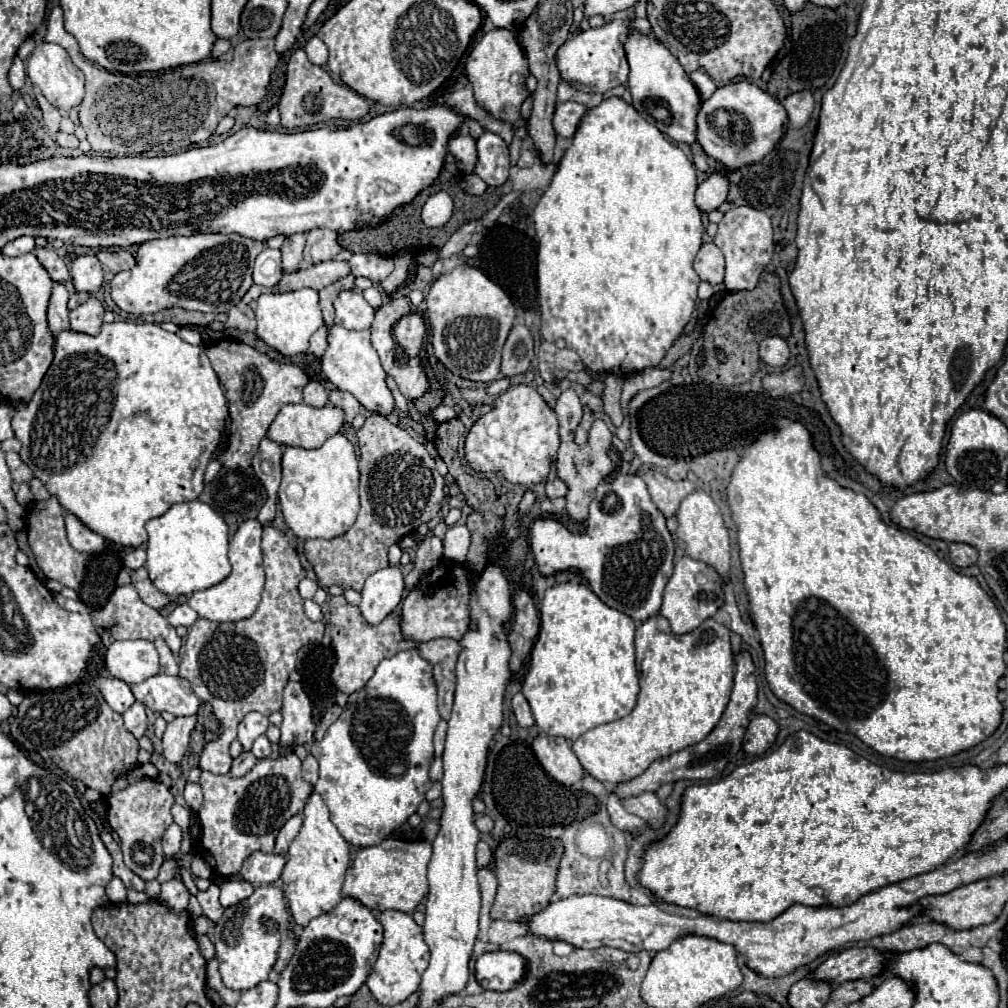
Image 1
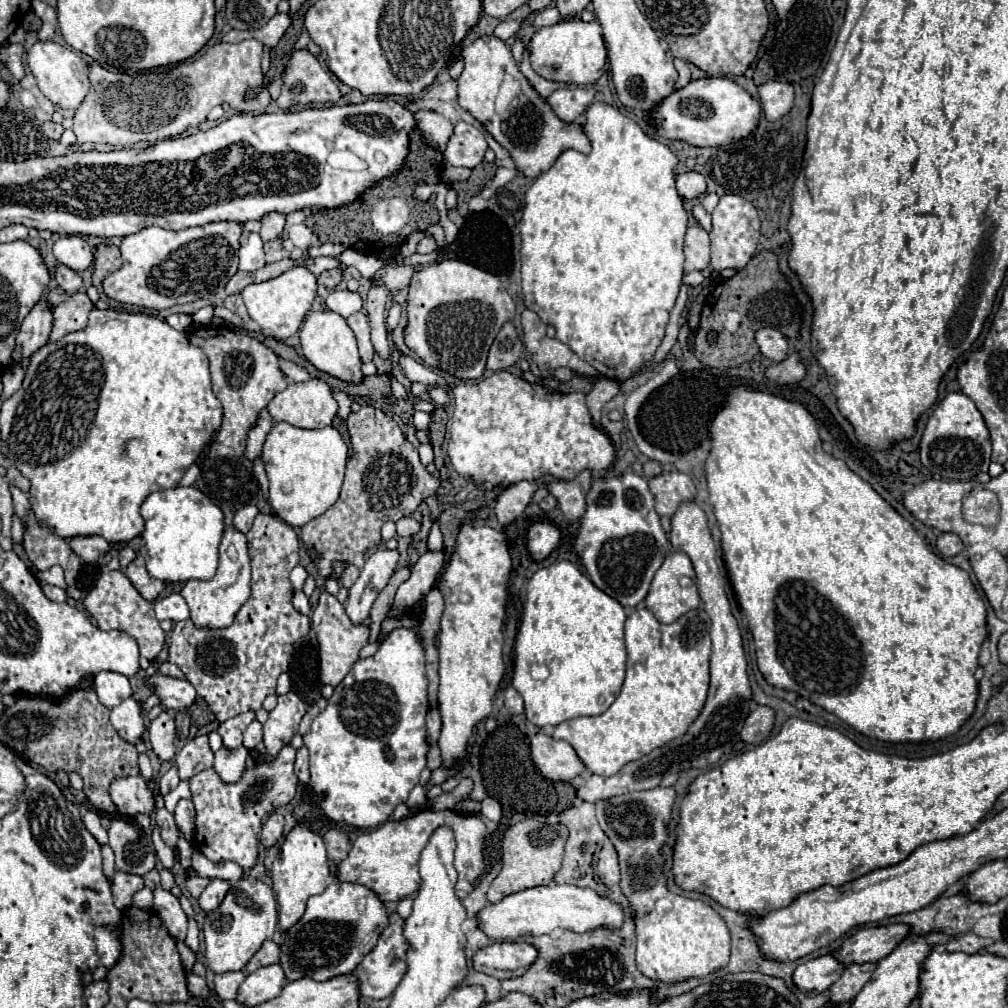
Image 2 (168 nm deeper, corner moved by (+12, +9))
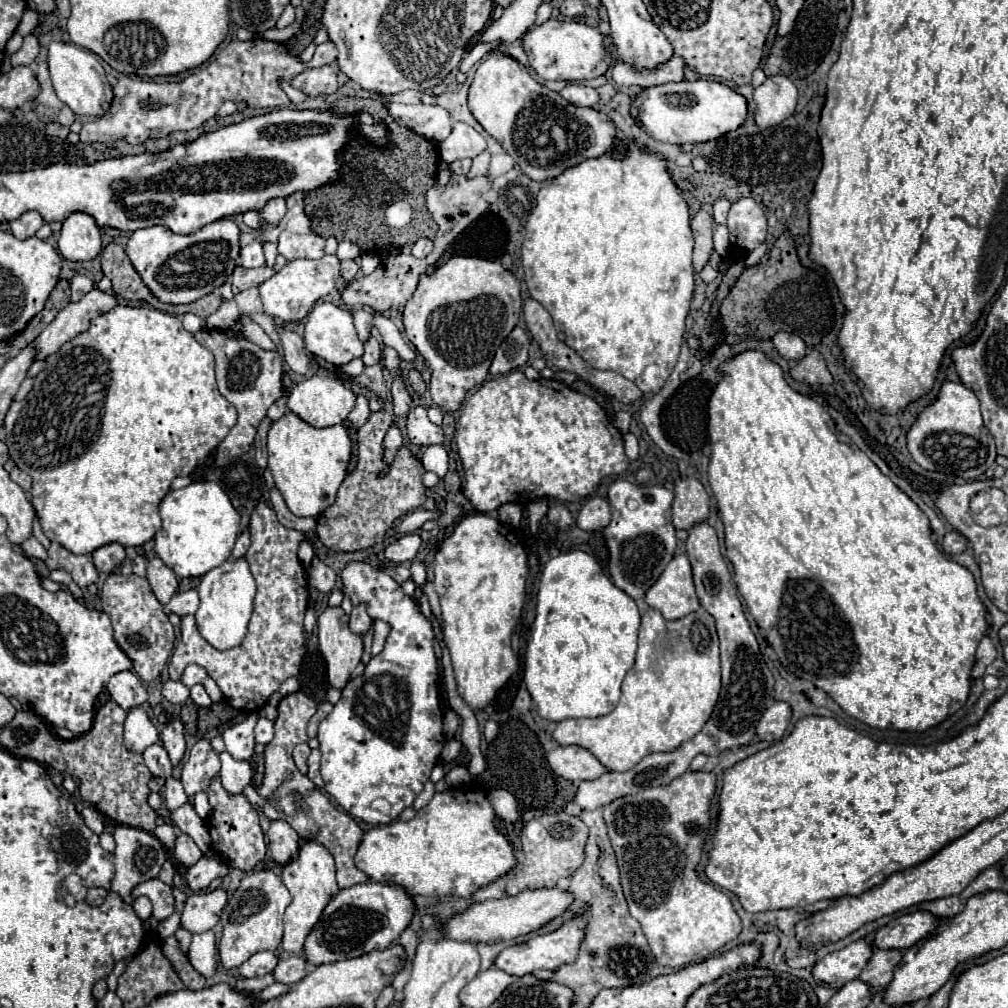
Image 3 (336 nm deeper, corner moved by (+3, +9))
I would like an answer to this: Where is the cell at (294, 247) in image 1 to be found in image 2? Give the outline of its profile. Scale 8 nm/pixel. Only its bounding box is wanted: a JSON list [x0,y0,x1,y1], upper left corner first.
[260,211,286,241]

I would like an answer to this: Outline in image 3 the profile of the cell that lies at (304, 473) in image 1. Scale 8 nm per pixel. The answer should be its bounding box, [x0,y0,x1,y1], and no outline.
[269,413,351,517]

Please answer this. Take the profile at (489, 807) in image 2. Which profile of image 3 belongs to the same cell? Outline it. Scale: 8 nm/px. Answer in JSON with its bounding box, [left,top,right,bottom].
[487,789,519,823]

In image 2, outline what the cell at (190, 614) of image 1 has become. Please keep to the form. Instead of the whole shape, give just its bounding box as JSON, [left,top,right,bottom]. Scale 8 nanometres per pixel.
[154,593,188,621]

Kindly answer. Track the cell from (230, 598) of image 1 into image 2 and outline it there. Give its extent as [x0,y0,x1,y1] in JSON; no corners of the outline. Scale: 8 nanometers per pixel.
[180,527,250,629]

